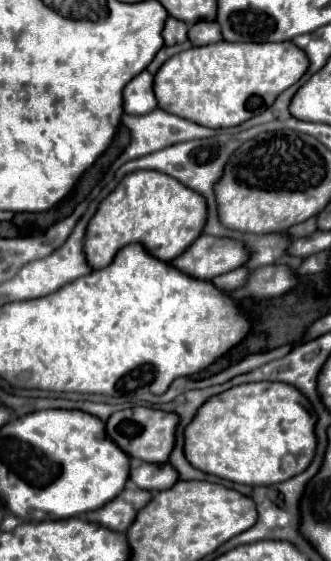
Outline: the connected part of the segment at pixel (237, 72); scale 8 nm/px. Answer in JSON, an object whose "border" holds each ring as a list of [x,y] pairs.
{"border":[[[220,40],[172,56],[154,76],[158,108],[206,128],[232,128],[270,108],[278,94],[296,84],[310,60],[292,42],[234,44]]]}

